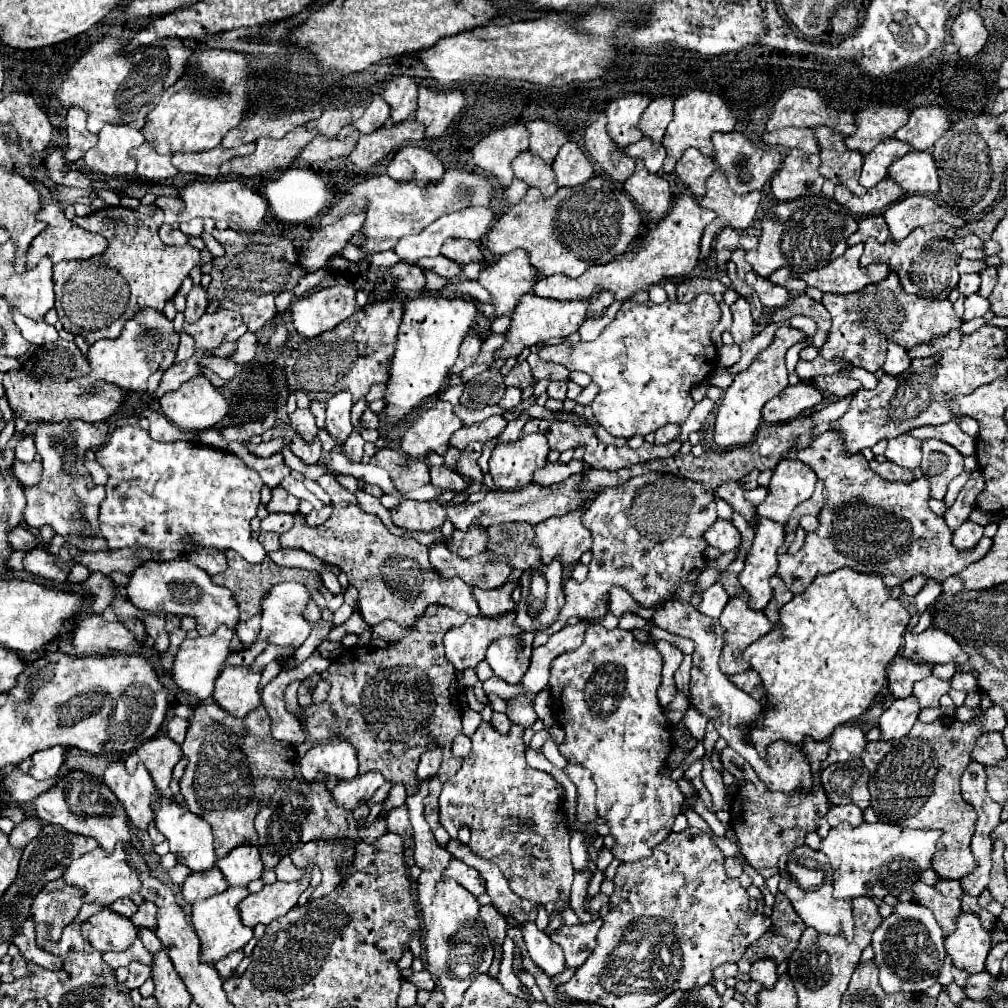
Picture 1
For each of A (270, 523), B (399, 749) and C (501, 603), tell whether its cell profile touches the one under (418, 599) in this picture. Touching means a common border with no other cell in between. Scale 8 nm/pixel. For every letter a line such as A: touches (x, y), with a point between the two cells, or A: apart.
A: touches (290, 527)
B: touches (442, 605)
C: touches (475, 600)

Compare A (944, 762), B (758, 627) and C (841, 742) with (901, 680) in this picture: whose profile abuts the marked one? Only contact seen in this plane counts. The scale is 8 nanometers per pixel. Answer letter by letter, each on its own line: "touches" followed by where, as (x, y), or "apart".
A: apart
B: apart
C: apart

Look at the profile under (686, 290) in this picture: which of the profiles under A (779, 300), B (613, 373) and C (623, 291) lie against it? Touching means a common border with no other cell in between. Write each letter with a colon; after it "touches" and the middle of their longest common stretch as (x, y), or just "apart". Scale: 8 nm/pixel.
A: apart
B: touches (695, 297)
C: touches (684, 277)

